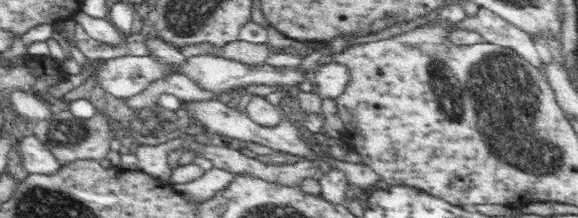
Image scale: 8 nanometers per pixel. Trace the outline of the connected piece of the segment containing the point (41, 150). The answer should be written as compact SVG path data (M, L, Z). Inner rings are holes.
M29 133L18 141L18 155L29 173L48 175L61 168L48 148L35 135Z

